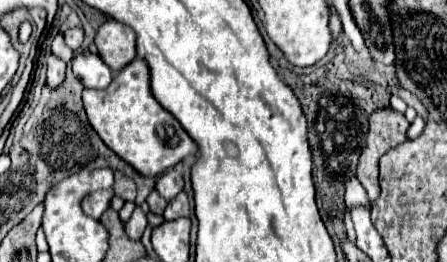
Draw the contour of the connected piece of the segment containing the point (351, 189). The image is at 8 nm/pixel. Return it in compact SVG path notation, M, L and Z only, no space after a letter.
M350 177L346 183L346 201L350 201L350 205L368 205L368 197L366 197L366 191L362 187L362 183L356 179L356 177Z

